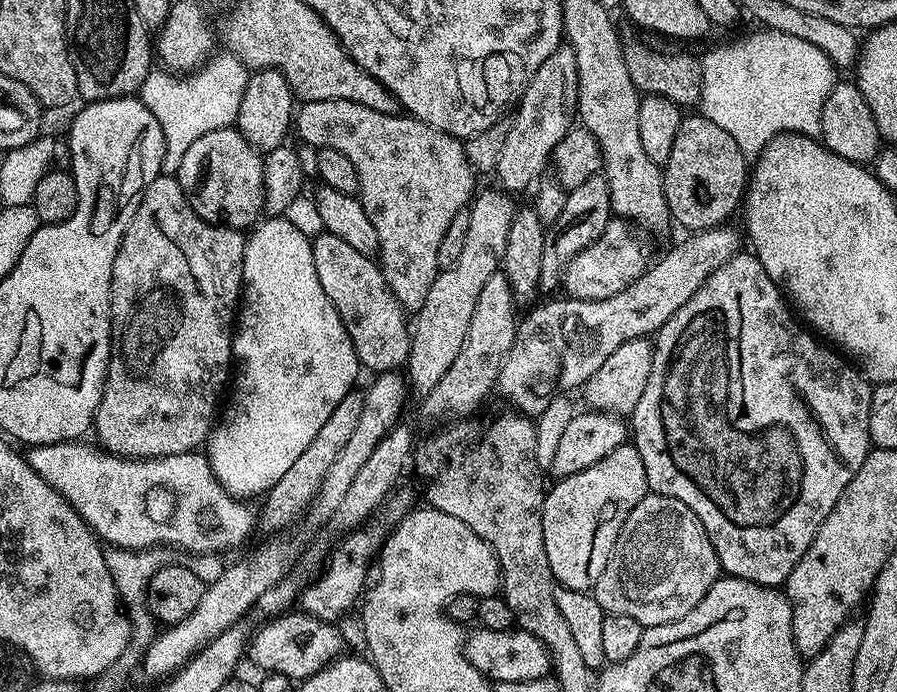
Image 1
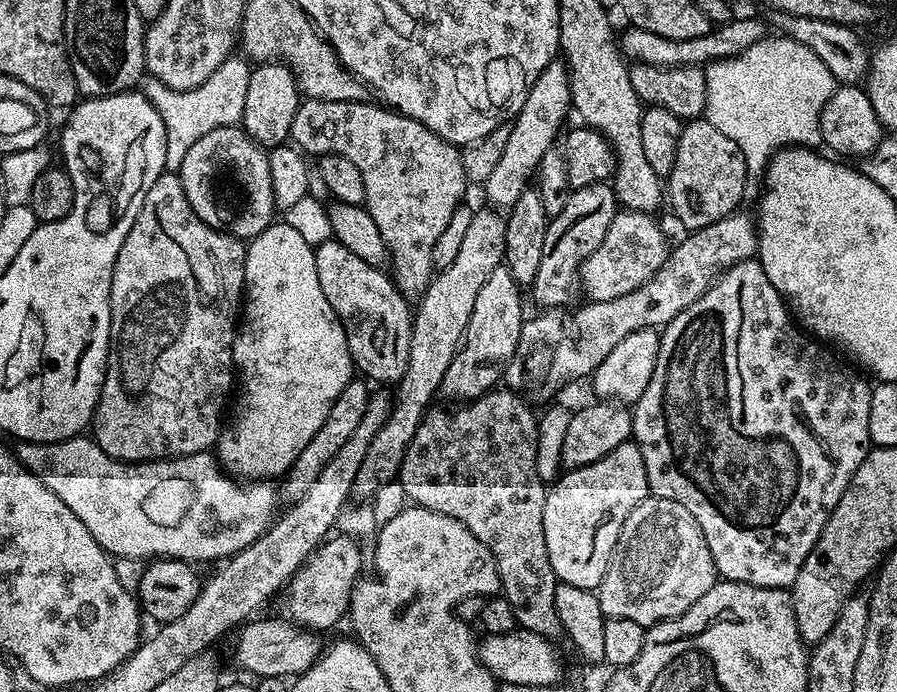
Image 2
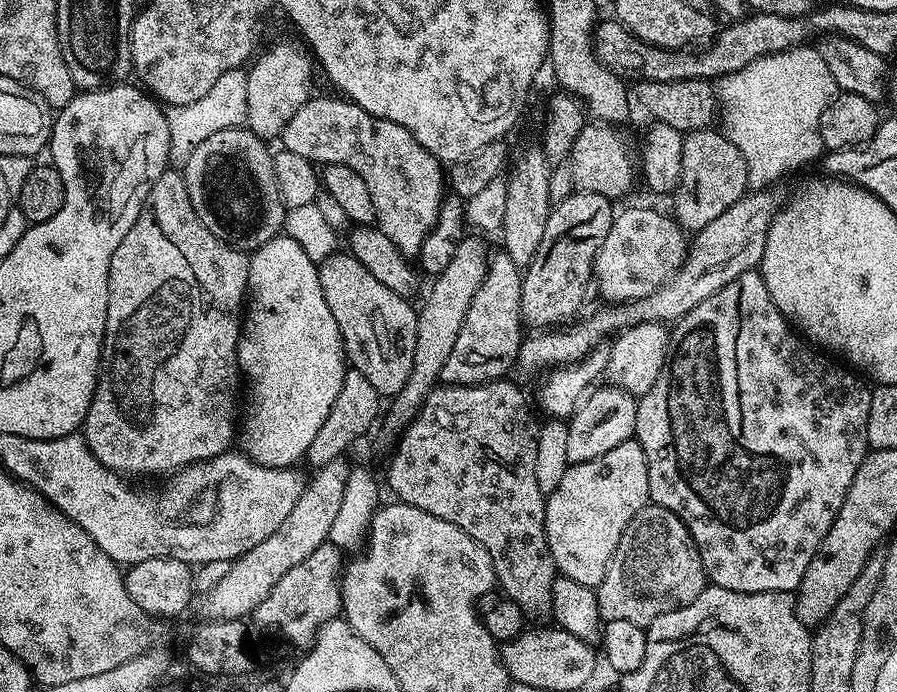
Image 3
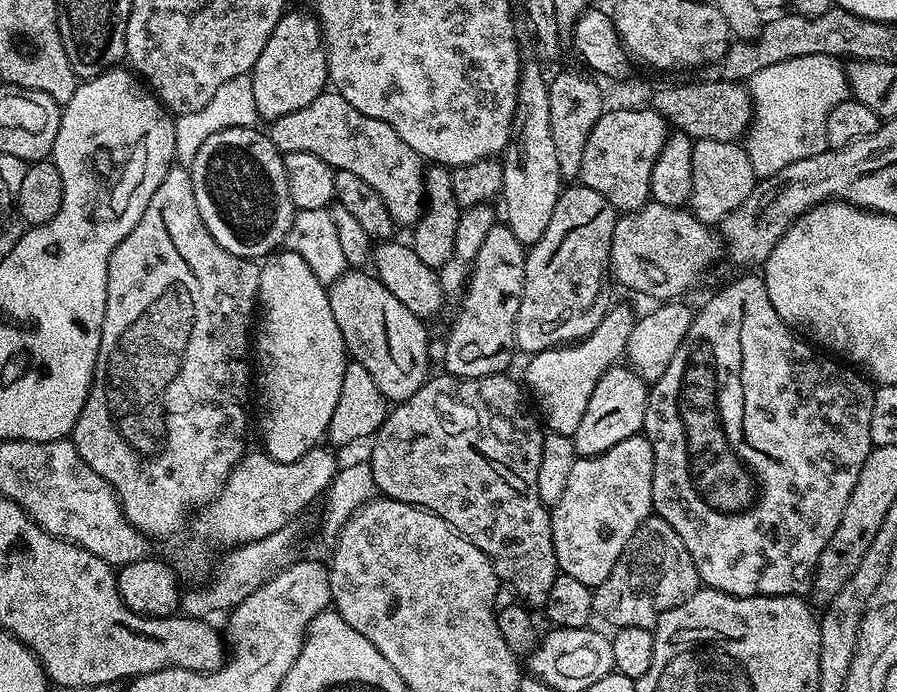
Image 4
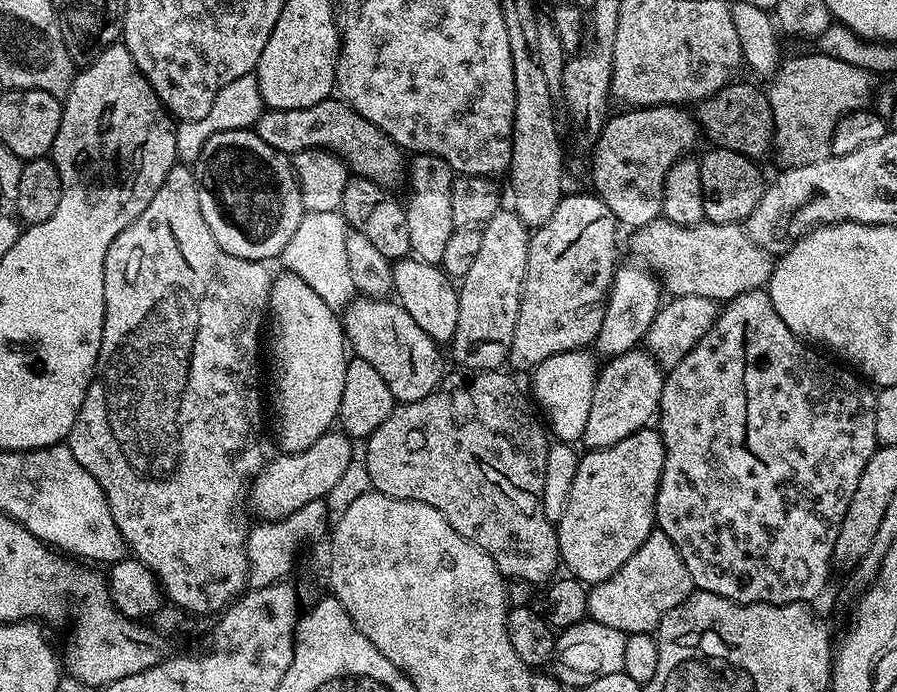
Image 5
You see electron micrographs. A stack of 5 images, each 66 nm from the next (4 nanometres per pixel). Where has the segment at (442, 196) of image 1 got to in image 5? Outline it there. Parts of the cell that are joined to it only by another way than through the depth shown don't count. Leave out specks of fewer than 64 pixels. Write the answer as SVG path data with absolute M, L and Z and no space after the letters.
M329 98L302 110L265 110L255 122L254 130L274 150L295 154L310 148L335 152L357 176L365 176L389 190L403 185L406 180L406 152L384 131L362 118L349 104L339 98Z

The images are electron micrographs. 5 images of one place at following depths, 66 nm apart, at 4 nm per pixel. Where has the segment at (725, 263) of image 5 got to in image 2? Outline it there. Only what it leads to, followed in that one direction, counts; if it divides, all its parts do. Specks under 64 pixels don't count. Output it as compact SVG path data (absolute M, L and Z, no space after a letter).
M617 211L610 222L610 230L606 230L606 238L602 238L602 246L586 258L580 268L579 287L589 301L622 298L622 294L630 294L630 290L638 290L668 260L670 243L664 237L655 215L646 212Z

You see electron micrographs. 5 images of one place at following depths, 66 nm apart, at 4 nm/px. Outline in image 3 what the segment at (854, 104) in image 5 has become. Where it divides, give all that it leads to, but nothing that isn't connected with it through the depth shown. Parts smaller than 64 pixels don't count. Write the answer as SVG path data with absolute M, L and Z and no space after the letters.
M801 46L763 56L734 74L721 76L715 81L714 87L722 109L722 120L724 116L722 131L730 142L734 142L734 146L738 146L746 162L749 189L771 189L787 172L792 172L811 160L819 161L825 155L820 123L826 106L830 106L830 102L836 99L838 89L834 74L830 74L830 66L815 47Z

